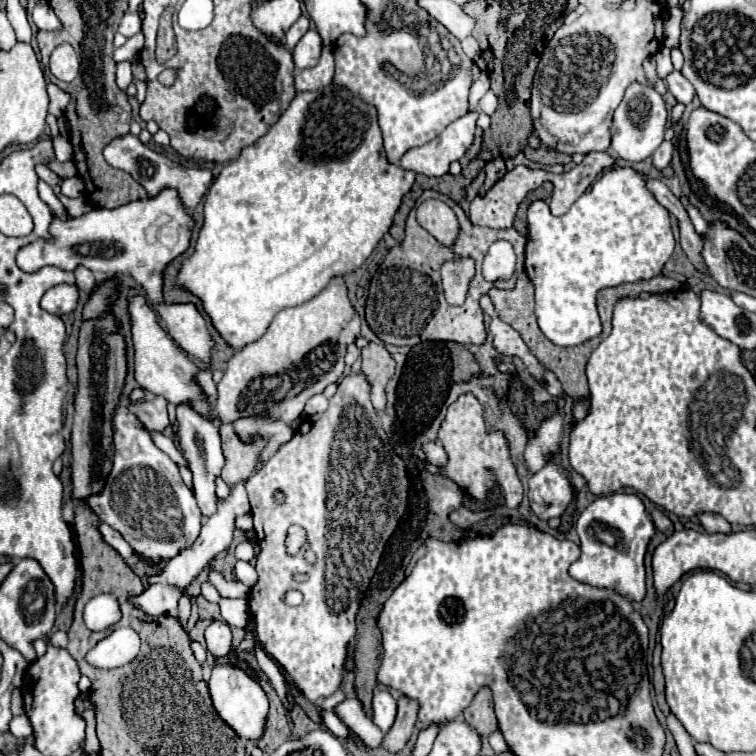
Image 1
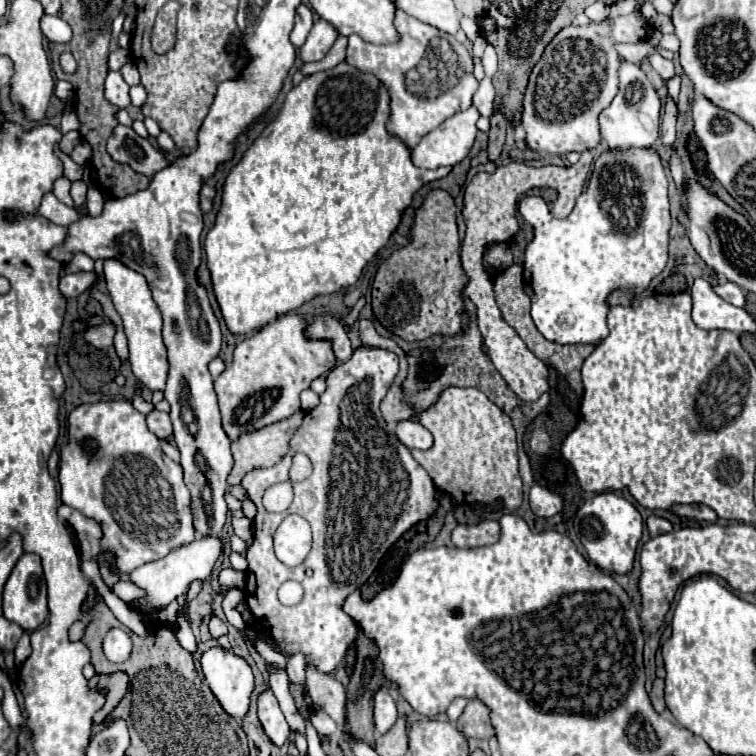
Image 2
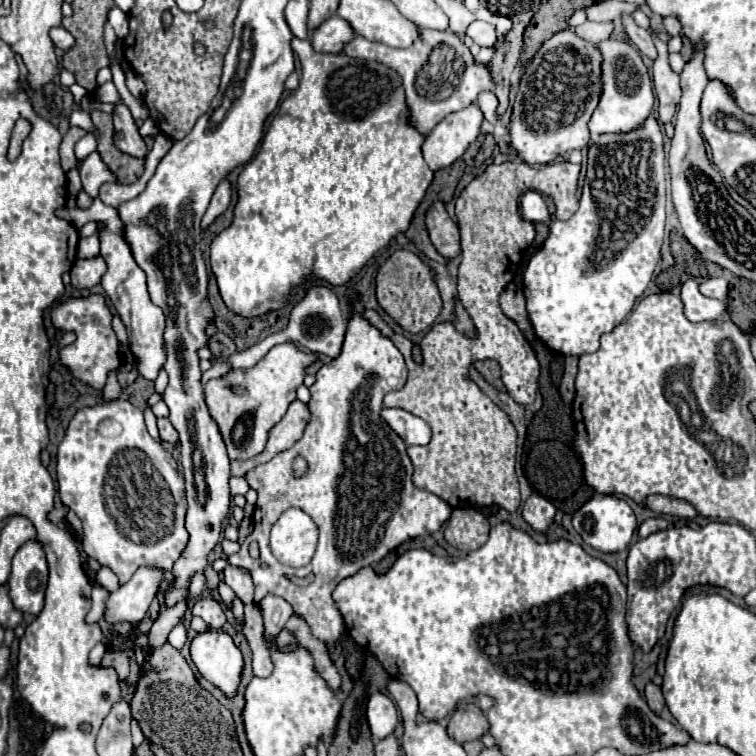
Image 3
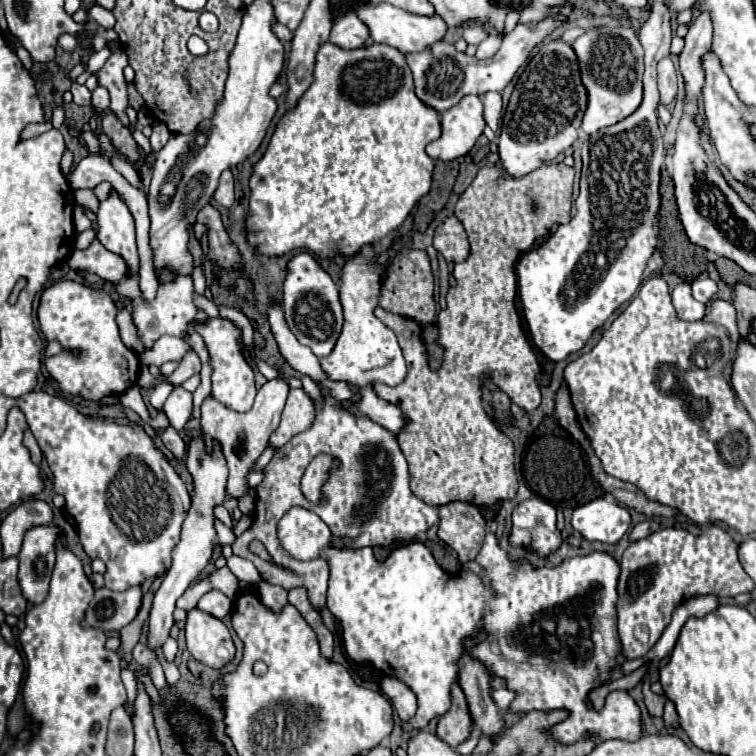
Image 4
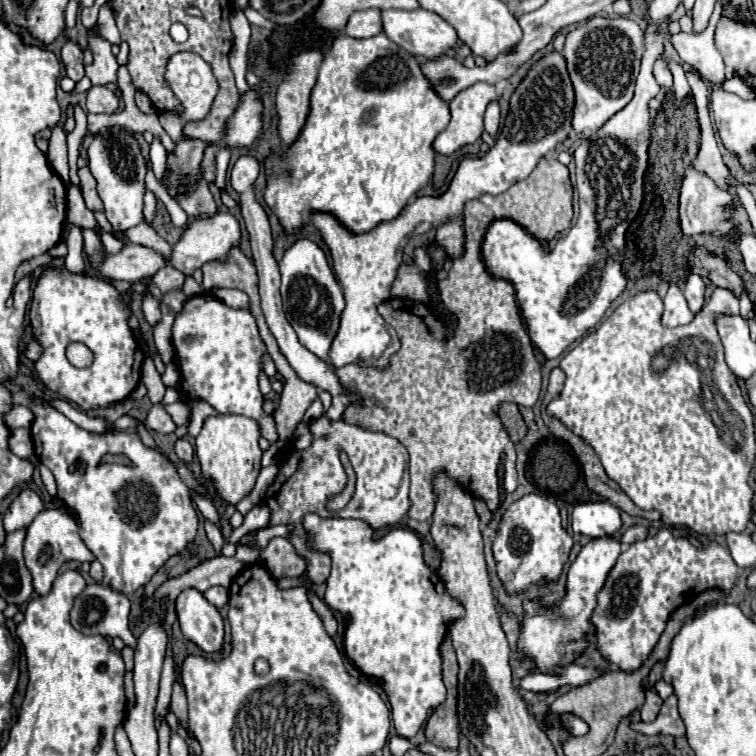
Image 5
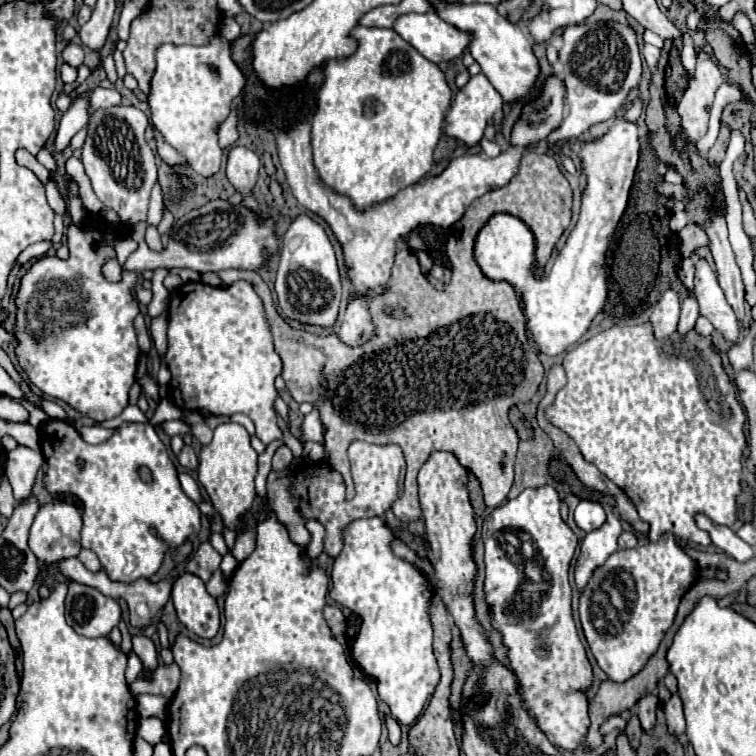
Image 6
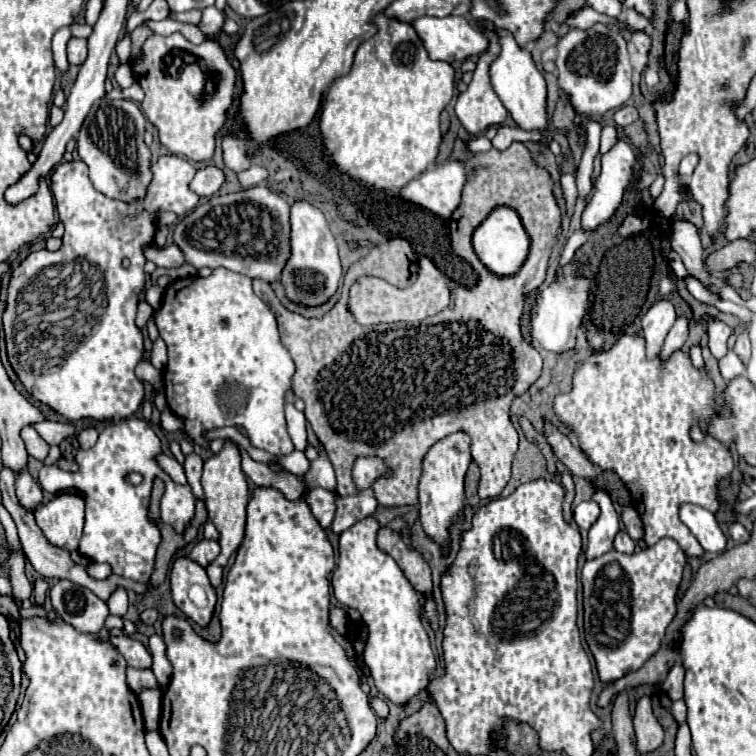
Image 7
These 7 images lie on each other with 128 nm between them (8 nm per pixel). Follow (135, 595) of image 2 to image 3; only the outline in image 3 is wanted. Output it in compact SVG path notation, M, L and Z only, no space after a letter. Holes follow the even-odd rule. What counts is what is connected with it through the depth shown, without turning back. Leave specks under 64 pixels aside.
M100 568L98 570L98 576L96 576L96 580L102 584L102 586L106 586L110 592L112 590L116 590L120 584L118 584L118 578L116 578L116 574L110 570L110 568Z

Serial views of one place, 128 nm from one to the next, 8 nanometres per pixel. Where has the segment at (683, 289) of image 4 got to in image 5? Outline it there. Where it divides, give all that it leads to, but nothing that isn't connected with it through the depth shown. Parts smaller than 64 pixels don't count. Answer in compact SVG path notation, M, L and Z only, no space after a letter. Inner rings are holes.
M670 284L668 294L664 296L664 314L662 314L662 324L666 328L676 328L680 324L688 324L694 318L694 314L688 310L686 298L680 292L676 284Z

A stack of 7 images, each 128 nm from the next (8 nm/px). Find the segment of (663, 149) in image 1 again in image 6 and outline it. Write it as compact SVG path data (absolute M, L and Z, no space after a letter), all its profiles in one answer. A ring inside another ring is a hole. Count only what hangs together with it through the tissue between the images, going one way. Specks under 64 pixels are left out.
M642 44L642 46L640 46L640 52L642 52L642 56L644 56L647 66L654 68L654 66L656 66L656 62L658 62L660 50L658 50L656 46L652 46L652 44Z

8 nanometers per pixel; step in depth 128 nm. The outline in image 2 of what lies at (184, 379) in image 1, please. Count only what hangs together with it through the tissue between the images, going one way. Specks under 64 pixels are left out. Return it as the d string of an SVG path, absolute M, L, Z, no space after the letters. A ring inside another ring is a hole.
M104 260L104 278L106 278L106 288L112 298L112 304L120 314L124 332L128 336L130 366L136 380L150 390L164 390L166 376L168 376L168 362L166 362L166 348L162 344L162 334L160 334L162 318L152 300L152 294L144 276L120 264L120 260Z

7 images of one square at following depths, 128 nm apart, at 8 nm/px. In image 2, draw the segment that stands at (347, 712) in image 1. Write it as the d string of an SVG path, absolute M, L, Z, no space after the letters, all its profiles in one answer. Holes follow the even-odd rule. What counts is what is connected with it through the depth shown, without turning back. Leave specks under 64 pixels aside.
M306 664L306 684L308 694L318 710L324 710L338 726L344 724L344 704L346 704L346 692L344 686L324 672L316 672L316 664Z

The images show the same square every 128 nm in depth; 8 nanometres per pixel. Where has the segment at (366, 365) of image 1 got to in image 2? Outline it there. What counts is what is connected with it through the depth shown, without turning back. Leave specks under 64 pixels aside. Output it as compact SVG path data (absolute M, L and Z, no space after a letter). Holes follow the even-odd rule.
M360 320L360 340L364 344L370 344L370 346L378 346L378 348L386 348L390 352L394 352L398 358L400 358L400 346L392 340L392 338L384 338L380 336L376 330L374 330L374 324L372 320ZM400 362L400 372L394 378L394 386L388 390L388 394L384 396L380 410L382 416L388 426L388 432L395 435L396 424L404 418L418 418L418 422L422 422L434 436L434 444L430 450L412 450L412 456L416 458L418 464L422 464L424 470L428 470L428 476L432 478L434 486L438 490L442 490L444 494L448 494L454 504L494 504L498 500L502 500L502 504L514 512L518 510L518 506L522 504L522 482L518 476L518 447L516 441L516 431L512 426L510 416L500 410L494 402L490 402L486 398L486 394L474 387L460 388L458 386L450 386L446 388L440 398L436 400L436 404L432 404L432 408L426 408L424 412L416 412L410 404L404 404L404 376L408 374L408 364Z

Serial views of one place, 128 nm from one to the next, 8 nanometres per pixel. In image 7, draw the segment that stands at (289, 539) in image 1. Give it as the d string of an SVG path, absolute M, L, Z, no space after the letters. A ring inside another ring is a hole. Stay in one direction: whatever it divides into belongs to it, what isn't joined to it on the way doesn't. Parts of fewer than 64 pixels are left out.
M596 490L592 500L600 506L600 516L596 524L592 524L588 532L588 548L586 548L586 558L596 558L612 548L612 540L616 532L620 530L620 518L612 506L612 500L606 490ZM364 518L340 534L340 558L332 574L332 588L336 600L358 610L368 626L364 662L370 668L376 688L390 702L406 704L428 686L436 670L436 658L418 616L416 590L404 578L394 558L376 546L378 528L374 518Z

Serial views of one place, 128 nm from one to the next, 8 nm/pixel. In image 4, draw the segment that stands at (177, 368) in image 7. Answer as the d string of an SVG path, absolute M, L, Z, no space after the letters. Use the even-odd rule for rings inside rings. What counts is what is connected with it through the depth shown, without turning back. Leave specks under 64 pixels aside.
M216 316L216 318L208 318L202 324L200 322L194 324L194 330L204 338L204 344L210 352L212 398L220 400L226 408L232 408L236 412L248 412L248 408L252 408L252 400L256 398L256 384L254 384L254 372L248 366L248 362L240 350L242 328L236 326L228 318Z

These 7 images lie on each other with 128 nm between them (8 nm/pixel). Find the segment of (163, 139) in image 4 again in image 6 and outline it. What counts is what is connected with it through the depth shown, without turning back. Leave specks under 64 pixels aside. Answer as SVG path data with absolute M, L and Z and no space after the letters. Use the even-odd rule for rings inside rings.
M156 184L156 188L152 190L152 196L150 196L150 208L148 208L148 220L146 224L148 226L158 226L164 212L166 212L166 204L162 200L162 190L160 190L160 184Z

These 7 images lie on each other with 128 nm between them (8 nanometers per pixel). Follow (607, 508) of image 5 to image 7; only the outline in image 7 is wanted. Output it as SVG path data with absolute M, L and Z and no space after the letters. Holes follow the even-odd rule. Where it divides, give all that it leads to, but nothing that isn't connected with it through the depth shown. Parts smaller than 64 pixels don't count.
M594 500L580 502L580 504L574 508L574 520L576 520L576 524L578 524L580 528L586 528L586 530L596 522L598 514L600 514L600 508L598 508L598 504L596 504Z

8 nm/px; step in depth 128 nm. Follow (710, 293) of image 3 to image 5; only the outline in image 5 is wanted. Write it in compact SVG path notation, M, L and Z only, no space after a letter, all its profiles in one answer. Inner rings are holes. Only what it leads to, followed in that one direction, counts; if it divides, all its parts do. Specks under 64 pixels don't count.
M688 274L688 280L684 284L684 296L688 302L688 308L696 314L704 306L704 282L698 274Z

